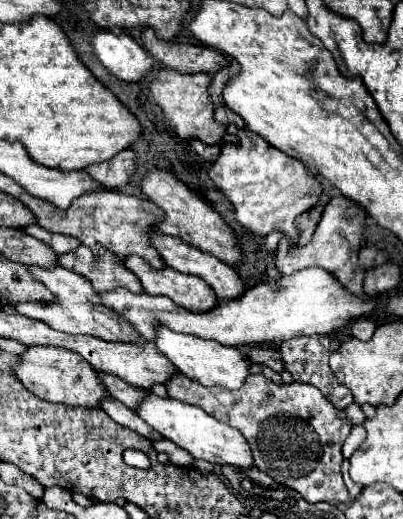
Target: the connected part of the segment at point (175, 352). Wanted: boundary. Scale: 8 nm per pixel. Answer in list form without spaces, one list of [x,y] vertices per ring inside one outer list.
[[[159,327],[155,345],[171,363],[175,363],[175,367],[183,375],[187,375],[193,381],[199,381],[201,385],[219,385],[219,387],[227,387],[227,389],[239,389],[239,387],[243,387],[247,375],[251,375],[249,357],[243,355],[239,349],[225,347],[217,341],[207,341],[207,339],[199,339],[195,335],[175,333],[167,327]]]

